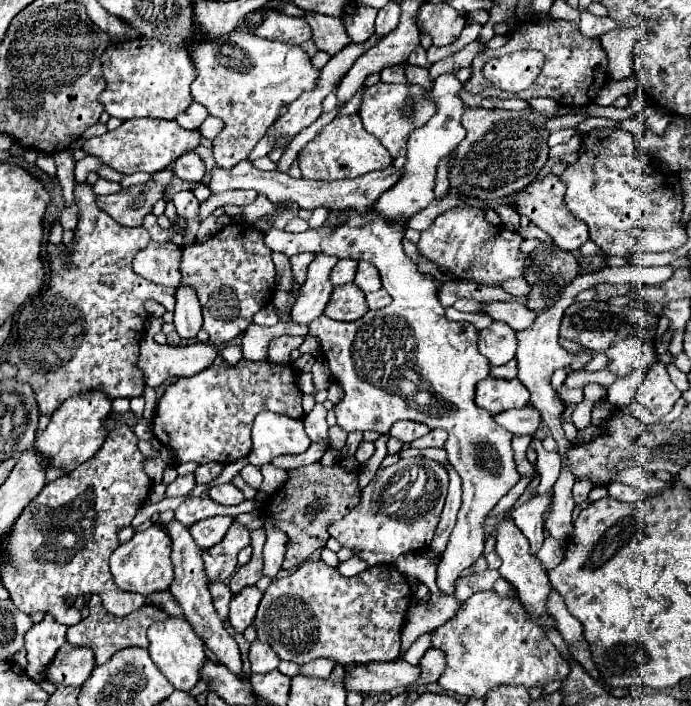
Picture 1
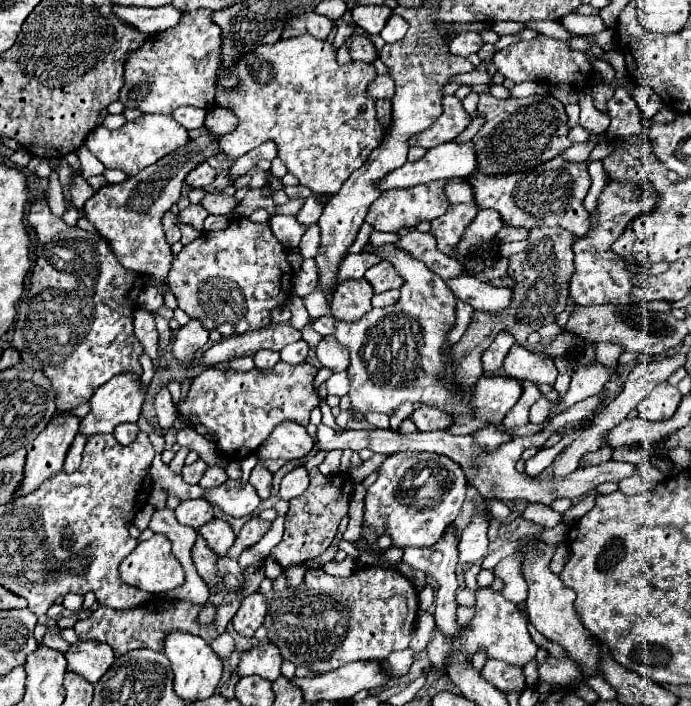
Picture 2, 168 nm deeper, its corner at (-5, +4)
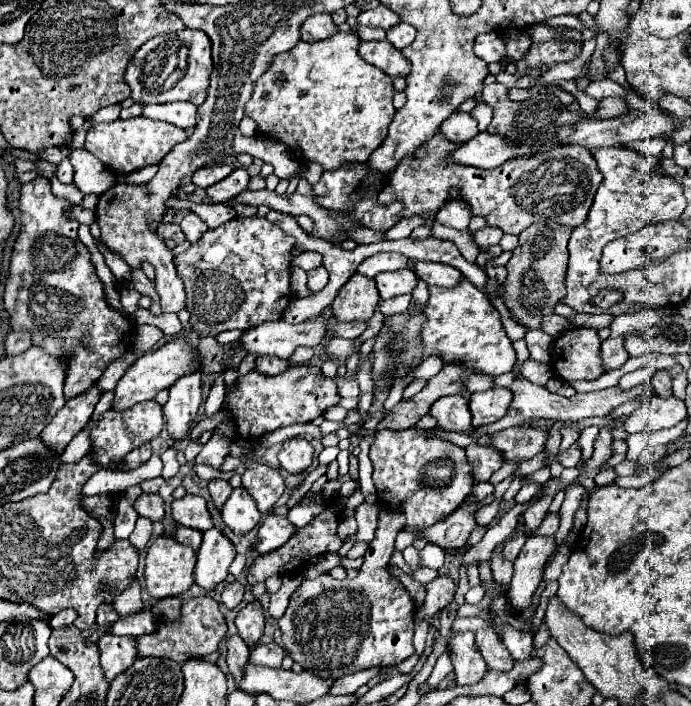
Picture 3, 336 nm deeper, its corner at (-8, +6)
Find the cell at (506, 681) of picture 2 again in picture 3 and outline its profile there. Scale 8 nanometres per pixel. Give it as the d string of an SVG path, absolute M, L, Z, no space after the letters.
M492 628L476 632L476 646L482 652L490 670L496 670L496 672L512 670L514 660L510 658L508 648L502 644L500 636Z

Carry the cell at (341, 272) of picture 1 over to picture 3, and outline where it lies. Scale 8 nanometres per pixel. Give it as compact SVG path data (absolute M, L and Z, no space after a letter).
M374 254L374 256L368 256L358 266L358 272L368 276L368 278L374 278L378 272L400 270L400 268L406 266L406 262L408 262L408 258L402 256L402 254Z

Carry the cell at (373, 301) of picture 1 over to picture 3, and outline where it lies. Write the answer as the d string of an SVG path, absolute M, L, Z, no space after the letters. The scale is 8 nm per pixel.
M402 294L402 296L394 296L390 300L380 300L380 310L384 316L392 316L398 312L404 312L410 306L412 294Z

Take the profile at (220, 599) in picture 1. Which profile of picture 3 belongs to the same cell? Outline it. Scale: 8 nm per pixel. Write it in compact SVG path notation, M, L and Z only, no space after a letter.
M178 526L170 536L174 536L180 544L190 546L194 552L198 552L200 544L202 544L202 532L194 530L194 528L186 528L186 526Z

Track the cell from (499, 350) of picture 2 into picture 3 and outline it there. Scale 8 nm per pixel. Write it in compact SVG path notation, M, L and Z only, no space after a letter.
M468 280L466 284L458 284L452 290L430 286L426 316L428 322L422 332L424 358L428 358L430 354L440 354L444 362L460 360L476 368L478 372L492 376L512 372L512 366L516 362L516 352L502 328L500 314L484 296L484 292L478 290L474 284L470 284Z

